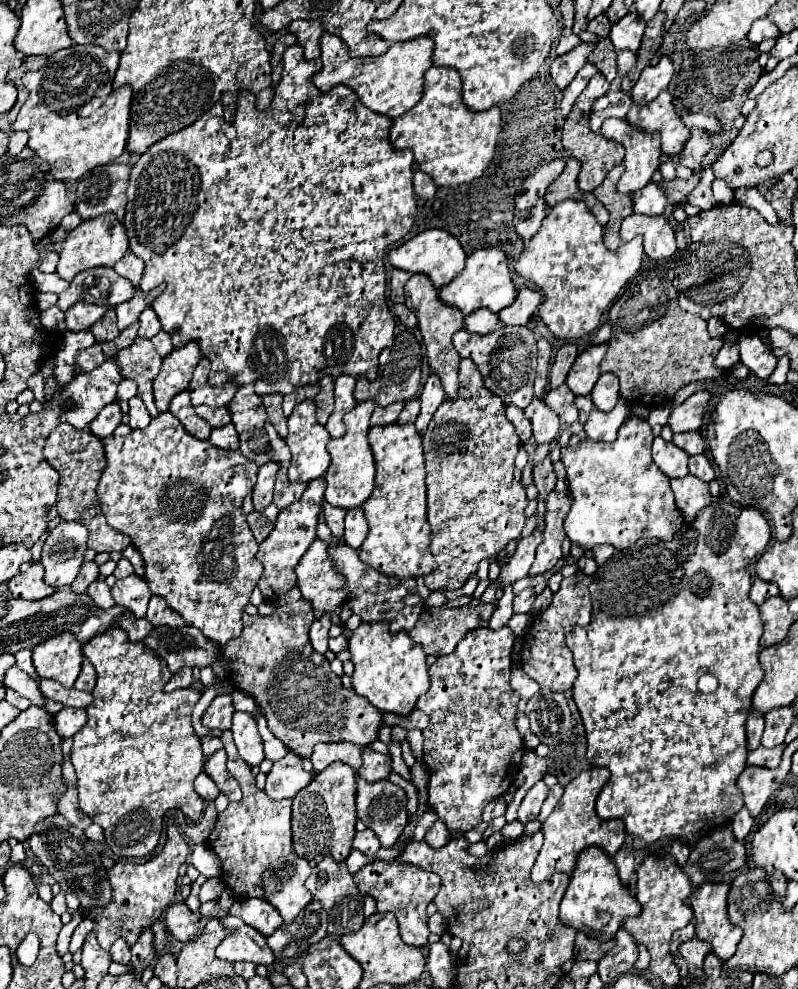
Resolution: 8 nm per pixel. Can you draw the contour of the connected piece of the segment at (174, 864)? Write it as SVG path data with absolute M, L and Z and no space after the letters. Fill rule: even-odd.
M168 828L168 840L156 858L150 858L144 864L134 862L116 862L108 870L108 880L112 886L112 900L104 908L92 908L86 912L90 920L96 922L96 938L104 950L110 950L110 946L124 936L126 942L132 946L140 938L140 932L150 928L164 910L172 904L176 894L176 880L178 880L178 868L186 862L190 854L190 846L178 832L178 828Z

